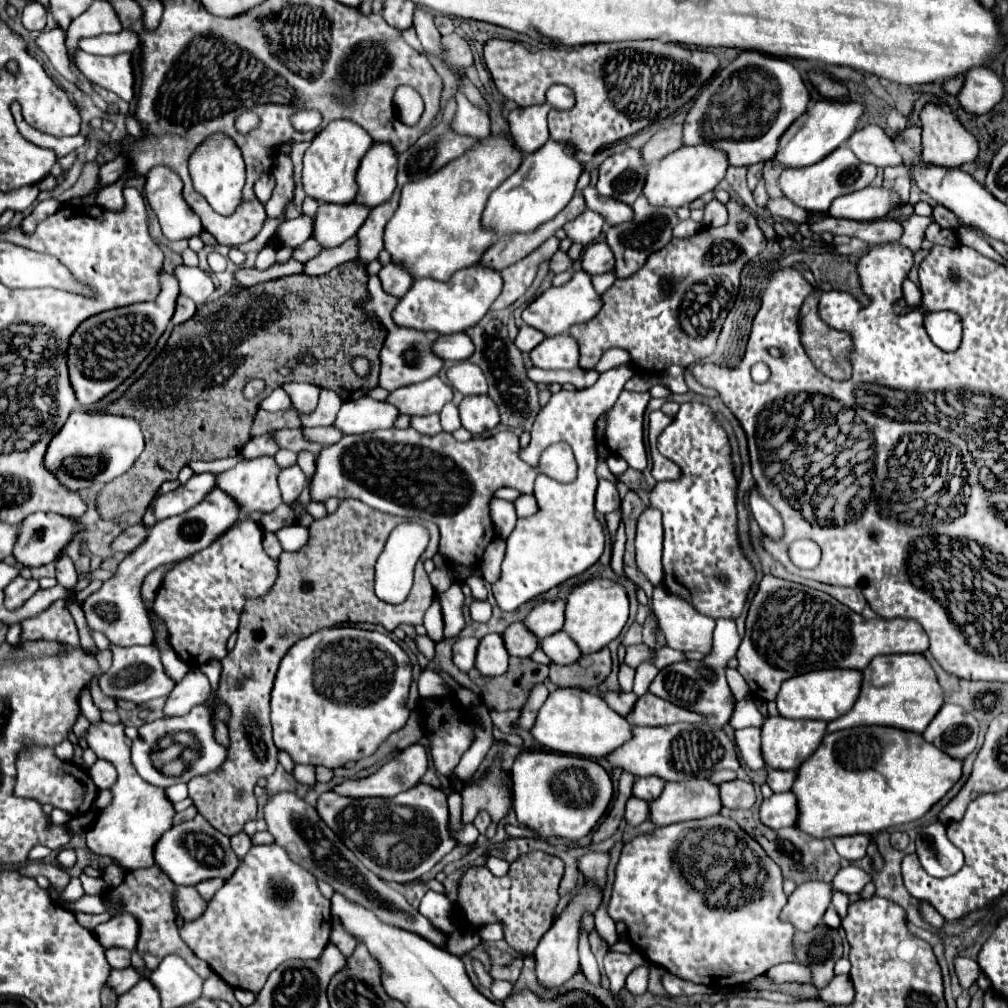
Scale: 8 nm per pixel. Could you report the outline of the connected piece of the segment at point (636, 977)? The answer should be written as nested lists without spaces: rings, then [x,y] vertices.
[[[638,966],[634,968],[628,978],[626,978],[626,988],[632,994],[644,994],[648,990],[648,966]]]

